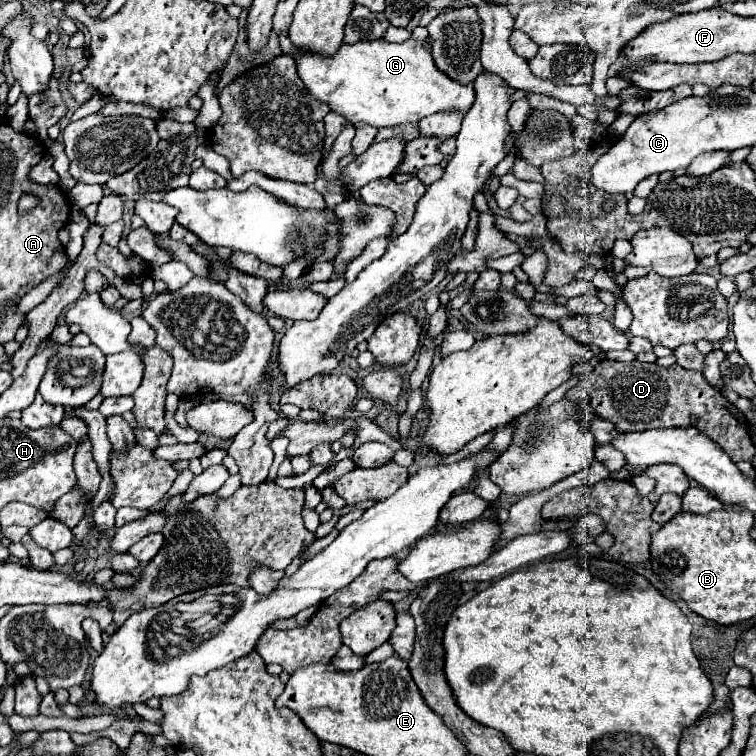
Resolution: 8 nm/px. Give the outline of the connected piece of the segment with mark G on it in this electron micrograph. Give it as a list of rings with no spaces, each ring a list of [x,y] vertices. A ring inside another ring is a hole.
[[[417,27],[411,37],[405,43],[387,43],[383,39],[375,41],[357,41],[357,43],[341,43],[335,55],[319,55],[299,49],[293,59],[297,63],[297,75],[305,83],[305,87],[321,101],[329,103],[333,111],[345,113],[351,123],[363,121],[367,125],[377,127],[393,127],[401,123],[419,123],[427,113],[439,113],[439,111],[451,111],[461,109],[467,113],[475,101],[475,93],[471,85],[461,85],[457,81],[449,81],[445,73],[435,69],[431,53],[425,49],[427,29]]]

